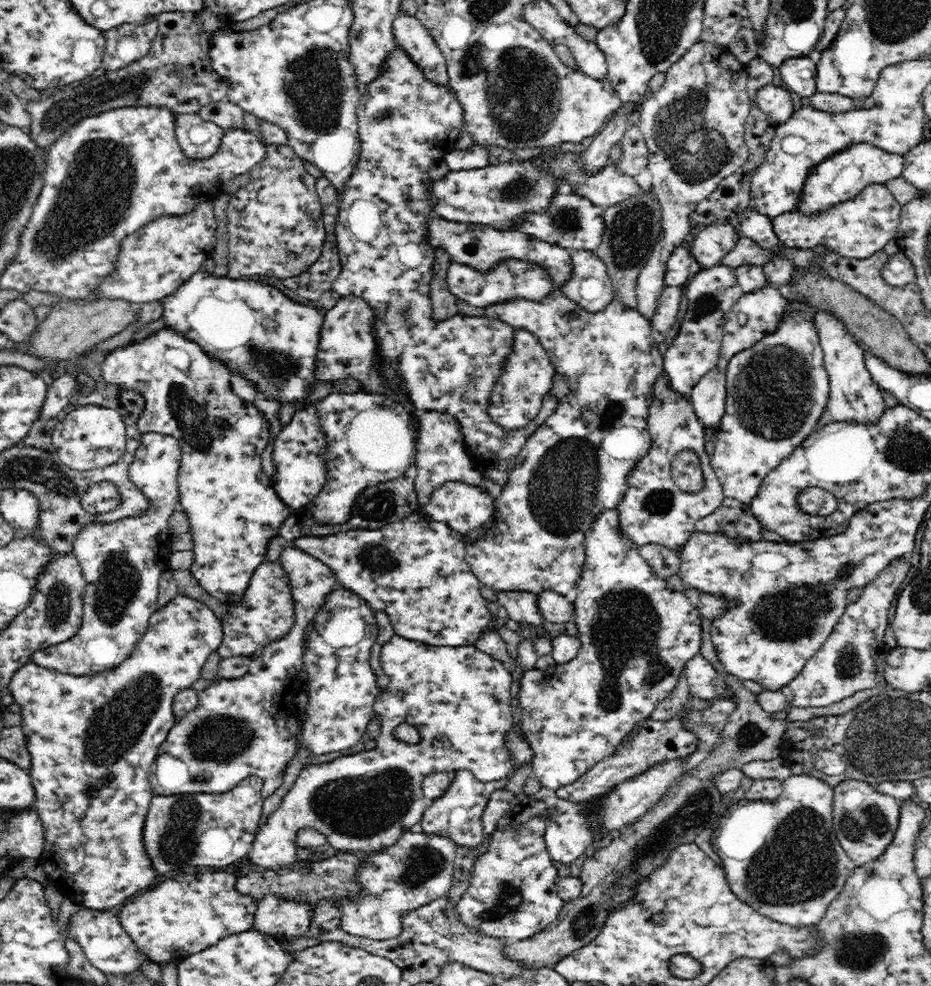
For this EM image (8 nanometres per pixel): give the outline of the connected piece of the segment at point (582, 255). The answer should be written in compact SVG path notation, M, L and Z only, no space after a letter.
M592 249L569 251L573 276L564 292L590 313L600 312L615 298L613 284L604 261Z

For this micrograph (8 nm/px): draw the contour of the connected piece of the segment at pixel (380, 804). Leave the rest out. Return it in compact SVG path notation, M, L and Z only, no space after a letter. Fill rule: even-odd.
M397 634L379 649L379 654L381 656L380 664L382 665L382 670L390 677L390 682L381 688L379 695L374 700L374 704L372 704L375 713L374 716L378 717L382 723L381 732L375 738L377 742L376 747L351 755L342 755L329 762L304 766L298 778L294 781L294 784L291 785L291 787L287 789L286 794L282 796L278 808L267 814L266 821L263 822L263 825L255 836L249 852L249 859L254 864L263 866L265 870L291 869L298 862L298 853L295 844L297 832L306 827L312 828L326 836L326 840L330 843L330 846L341 852L351 853L354 850L360 850L368 853L372 852L372 849L386 849L388 845L392 845L398 840L399 835L403 831L408 831L414 824L418 824L418 822L422 820L424 811L432 804L432 801L424 796L421 787L424 776L434 772L448 772L453 774L458 770L468 770L478 779L478 782L493 783L494 781L506 778L508 774L514 772L512 753L510 753L510 749L506 747L506 736L508 736L508 732L510 732L513 727L512 710L510 707L512 694L509 693L510 675L502 661L490 657L490 654L476 649L474 645L463 645L462 647L433 646L425 644L424 641L407 640L405 637L398 636ZM402 725L412 725L419 730L421 737L416 744L402 742L396 737L395 728Z

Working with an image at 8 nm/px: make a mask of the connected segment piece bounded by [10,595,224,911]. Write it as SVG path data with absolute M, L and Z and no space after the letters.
M177 595L170 600L164 608L154 612L149 620L149 627L146 629L142 639L135 645L131 656L122 661L122 664L114 668L104 669L102 672L94 672L78 676L72 673L58 672L57 669L46 668L44 665L28 662L22 665L12 676L10 691L13 699L22 709L22 730L26 737L26 746L31 756L31 765L28 768L30 778L33 780L36 799L33 800L33 808L38 813L45 830L45 851L40 856L40 864L50 879L50 886L55 887L63 897L73 899L74 904L80 907L93 908L94 910L108 911L114 906L119 906L134 896L138 890L148 888L156 880L156 869L150 856L146 853L144 843L145 820L155 793L150 784L152 766L158 761L158 747L165 742L169 730L177 724L178 718L174 715L173 702L177 694L190 687L201 677L202 667L206 660L224 638L222 620L219 620L208 606L192 598Z

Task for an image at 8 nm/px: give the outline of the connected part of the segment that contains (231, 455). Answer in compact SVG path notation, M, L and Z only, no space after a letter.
M172 328L156 331L147 336L145 339L128 343L126 346L118 347L106 351L106 355L100 366L101 376L104 382L112 383L124 390L131 390L142 394L145 398L144 412L140 415L136 428L141 435L146 433L158 433L174 437L181 448L181 464L178 475L179 488L179 508L185 513L189 520L189 530L193 536L192 552L194 553L194 562L191 564L192 576L200 583L200 586L211 596L218 598L218 601L224 605L238 604L245 598L246 591L249 590L250 580L253 578L253 572L258 566L265 562L266 549L268 541L278 536L280 528L290 514L292 508L285 501L280 500L277 492L272 487L272 478L264 471L261 463L261 452L265 449L270 438L270 427L264 415L252 404L256 395L260 393L256 381L234 373L230 369L230 364L225 357L212 357L210 353L200 344L196 344L182 333L178 333Z

